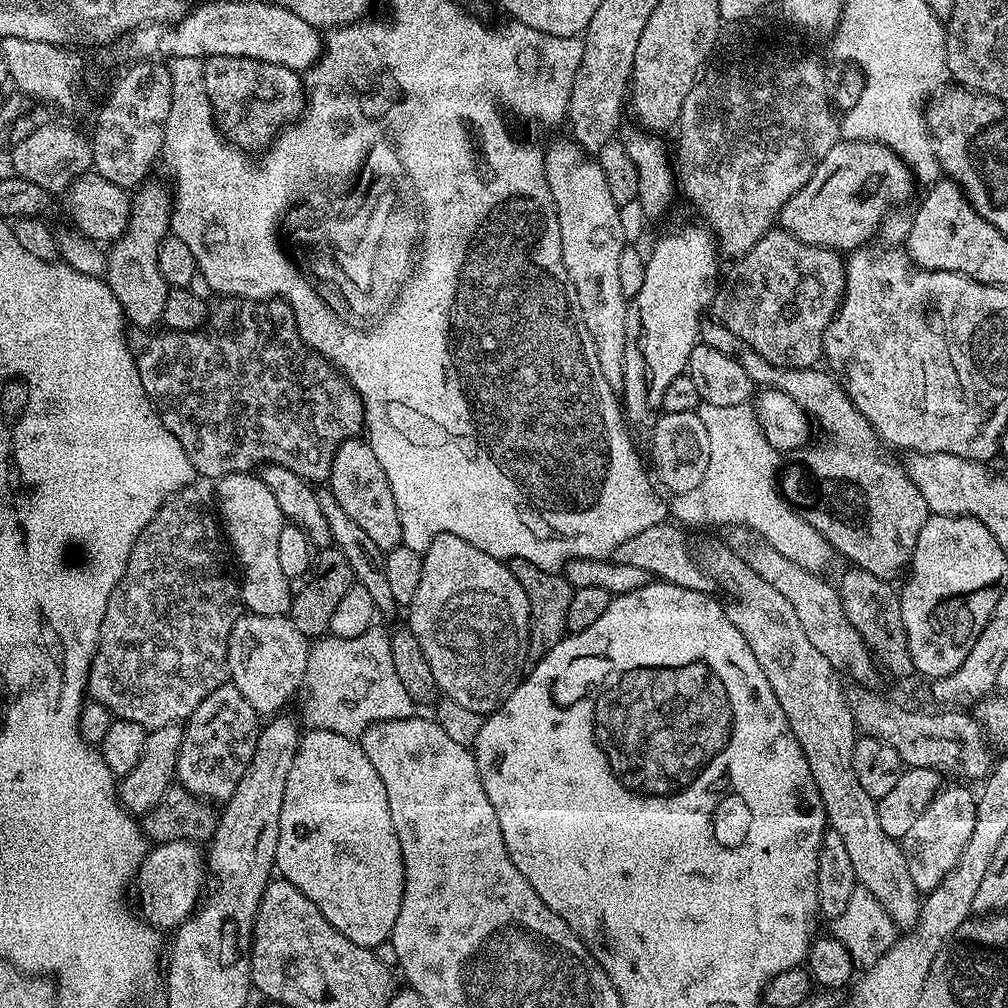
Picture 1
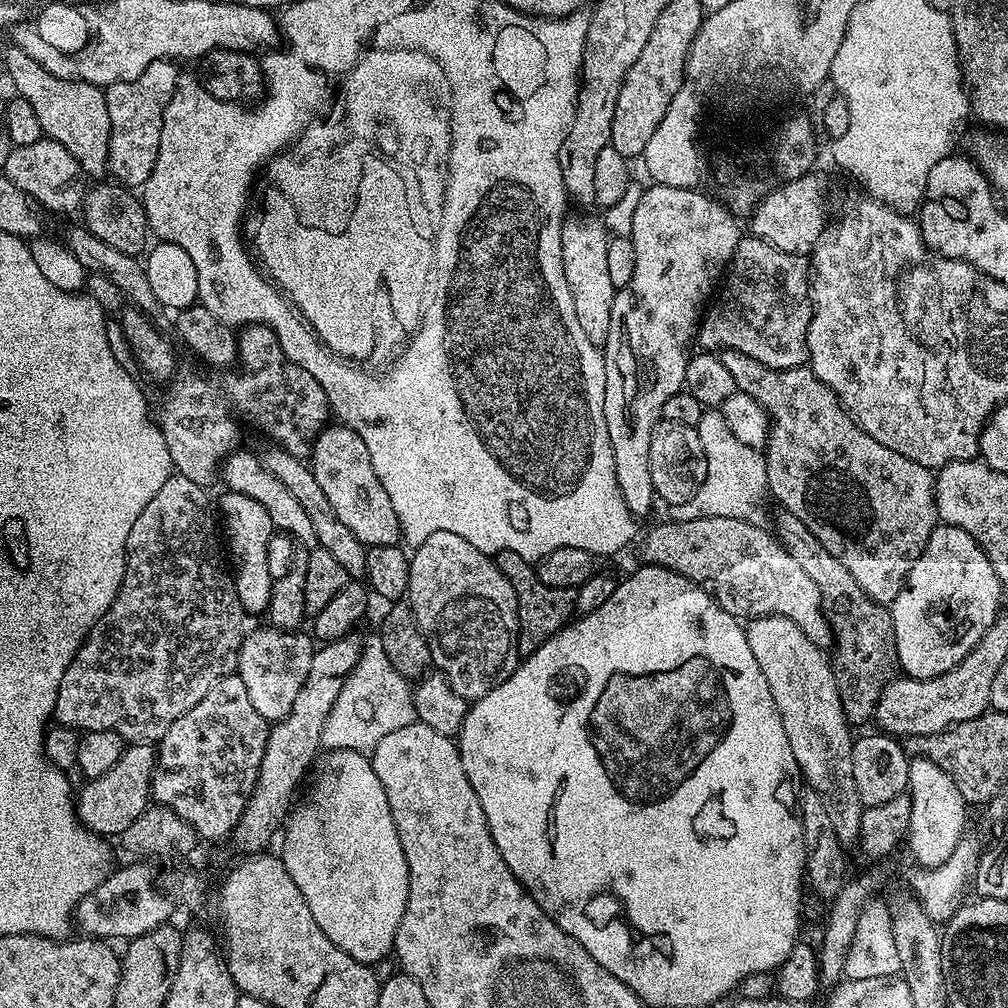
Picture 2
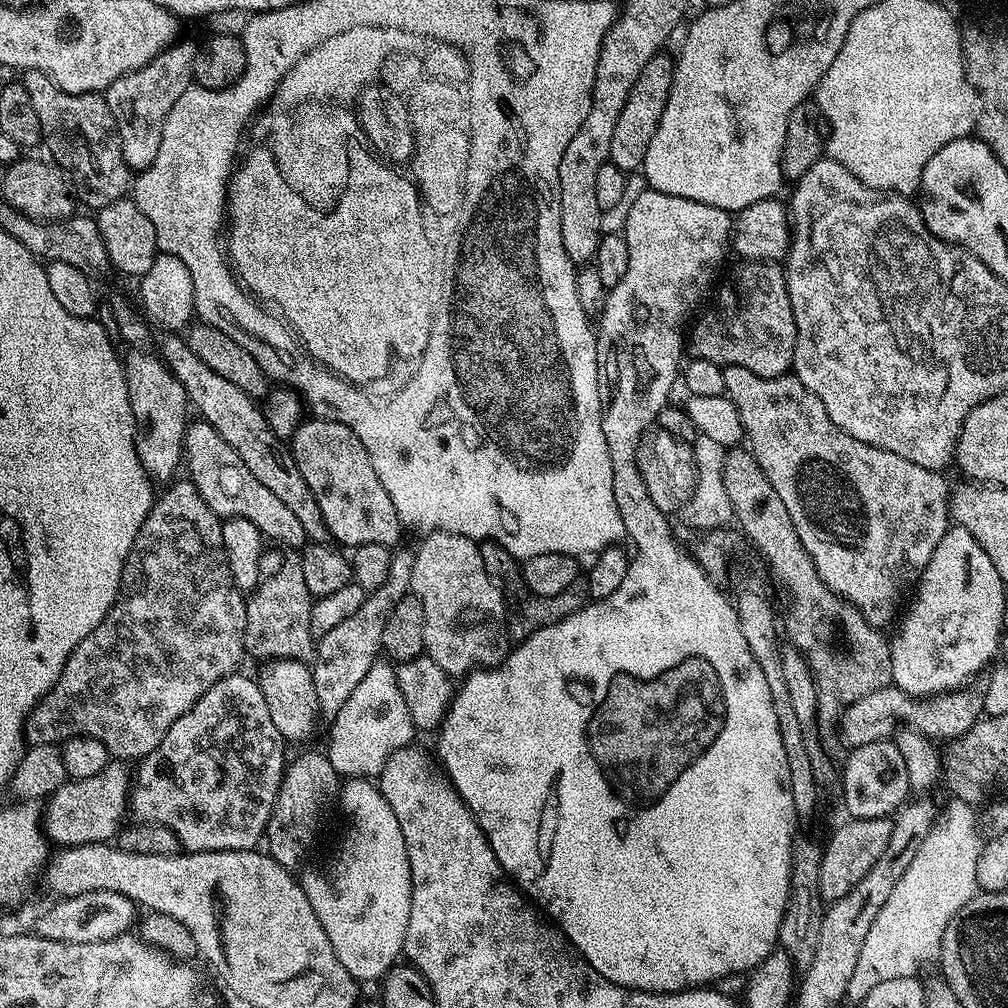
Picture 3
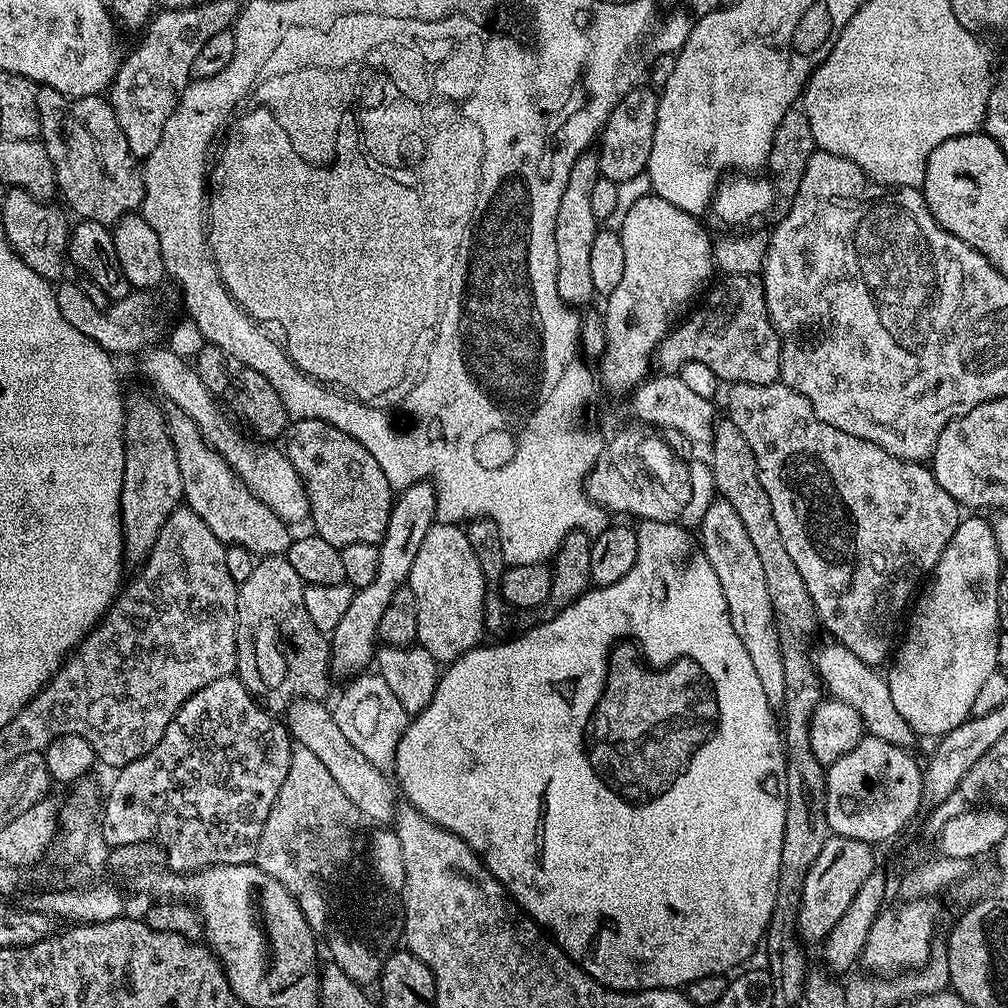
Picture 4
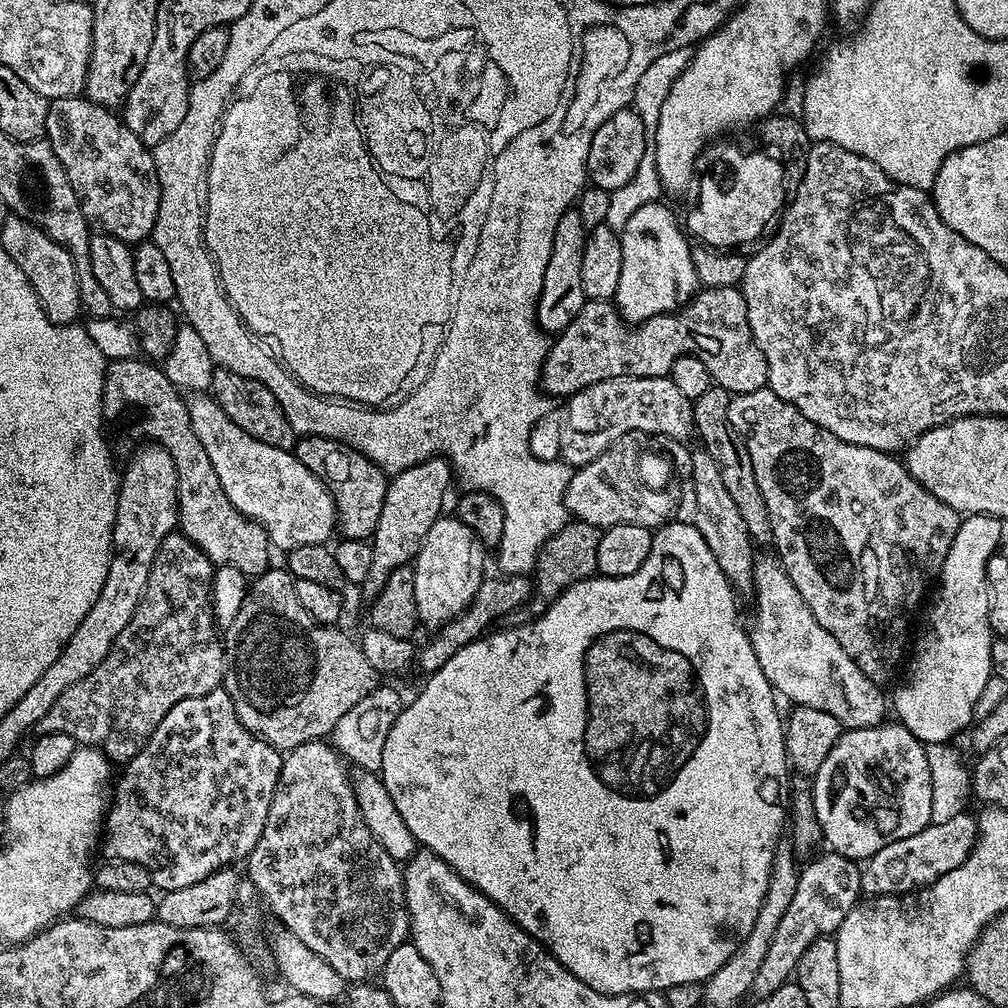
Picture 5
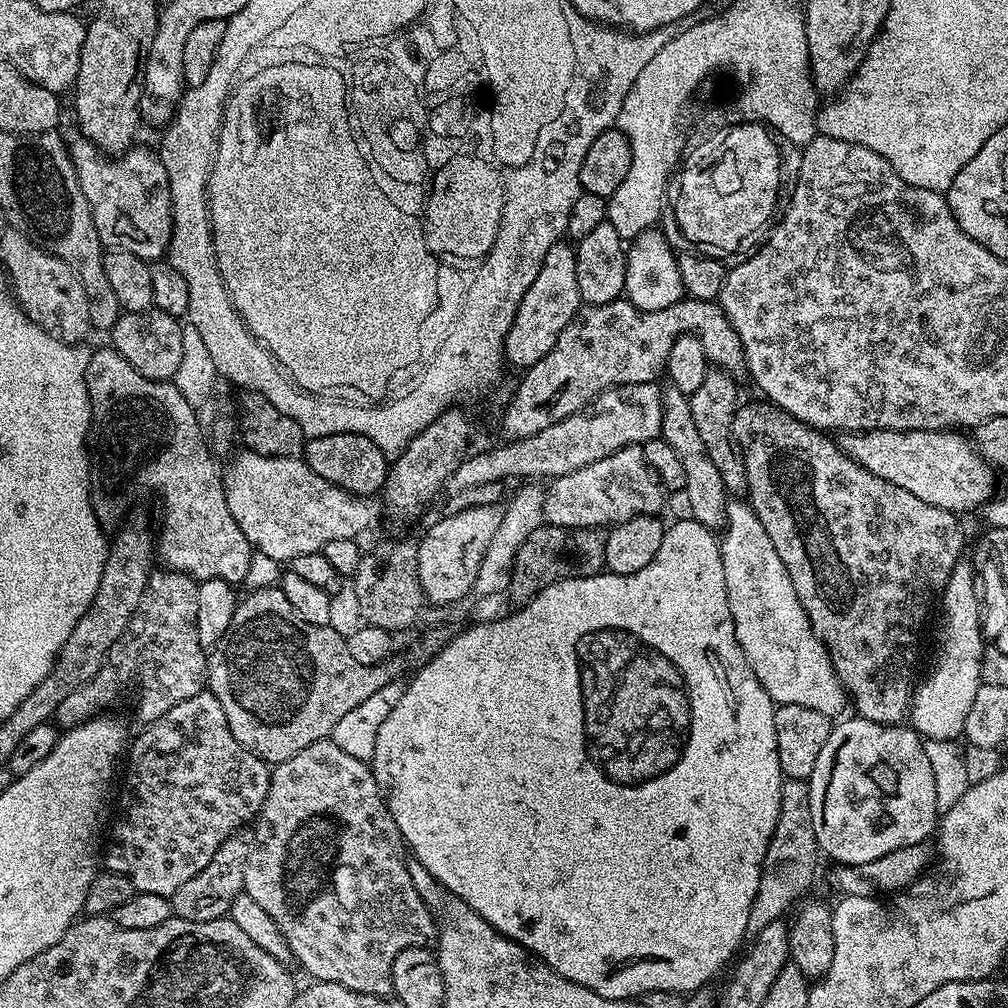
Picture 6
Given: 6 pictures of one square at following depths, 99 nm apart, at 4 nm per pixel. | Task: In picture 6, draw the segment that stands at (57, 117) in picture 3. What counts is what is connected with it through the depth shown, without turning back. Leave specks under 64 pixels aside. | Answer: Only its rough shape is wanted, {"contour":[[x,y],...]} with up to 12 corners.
{"contour":[[155,151],[68,156],[105,249],[156,262],[172,199]]}

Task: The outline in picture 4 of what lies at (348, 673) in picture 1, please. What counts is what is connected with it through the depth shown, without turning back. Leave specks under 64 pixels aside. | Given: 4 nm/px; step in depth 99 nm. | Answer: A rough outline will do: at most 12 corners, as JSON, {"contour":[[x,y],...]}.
{"contour":[[379,674],[334,705],[338,727],[374,766],[396,763],[410,713]]}

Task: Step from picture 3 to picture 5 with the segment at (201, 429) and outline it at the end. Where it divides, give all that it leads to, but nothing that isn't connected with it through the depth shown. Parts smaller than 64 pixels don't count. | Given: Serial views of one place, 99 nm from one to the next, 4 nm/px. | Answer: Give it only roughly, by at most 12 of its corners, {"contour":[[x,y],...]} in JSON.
{"contour":[[144,358],[103,369],[102,414],[174,458],[179,531],[255,578],[274,548],[227,498],[185,397]]}

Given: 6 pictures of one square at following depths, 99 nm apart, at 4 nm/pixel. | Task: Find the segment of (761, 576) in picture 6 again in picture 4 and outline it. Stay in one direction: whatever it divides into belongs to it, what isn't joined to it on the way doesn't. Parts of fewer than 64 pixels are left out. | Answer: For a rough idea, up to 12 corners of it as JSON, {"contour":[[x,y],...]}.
{"contour":[[827,643],[814,652],[831,699],[854,706],[867,735],[911,749],[898,714],[873,665]]}

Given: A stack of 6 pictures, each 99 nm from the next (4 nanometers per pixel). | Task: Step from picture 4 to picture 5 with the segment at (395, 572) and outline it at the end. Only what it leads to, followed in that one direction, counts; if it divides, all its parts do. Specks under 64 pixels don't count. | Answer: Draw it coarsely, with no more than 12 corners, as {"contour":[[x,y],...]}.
{"contour":[[431,456],[388,481],[373,561],[375,598],[441,519],[452,465]]}

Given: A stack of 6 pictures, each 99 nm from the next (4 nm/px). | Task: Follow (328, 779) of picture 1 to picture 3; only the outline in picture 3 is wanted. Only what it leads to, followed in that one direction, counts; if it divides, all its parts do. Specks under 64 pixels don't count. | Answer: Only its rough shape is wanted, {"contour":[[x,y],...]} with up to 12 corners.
{"contour":[[368,778],[343,781],[332,876],[302,890],[358,982],[401,959],[412,875]]}

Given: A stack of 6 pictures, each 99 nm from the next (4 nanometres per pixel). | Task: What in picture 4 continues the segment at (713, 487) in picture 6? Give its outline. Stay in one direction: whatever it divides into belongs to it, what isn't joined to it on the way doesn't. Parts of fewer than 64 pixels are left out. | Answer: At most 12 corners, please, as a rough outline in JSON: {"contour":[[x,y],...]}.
{"contour":[[710,502],[698,543],[766,702],[783,709],[766,574],[730,502]]}

